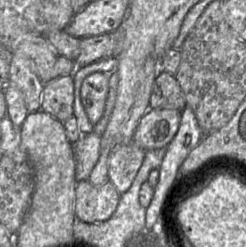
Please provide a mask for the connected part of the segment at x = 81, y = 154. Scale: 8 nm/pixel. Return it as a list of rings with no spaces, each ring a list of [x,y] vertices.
[[[94,132],[81,134],[72,144],[75,159],[75,178],[88,180],[91,170],[99,159],[101,136]]]

